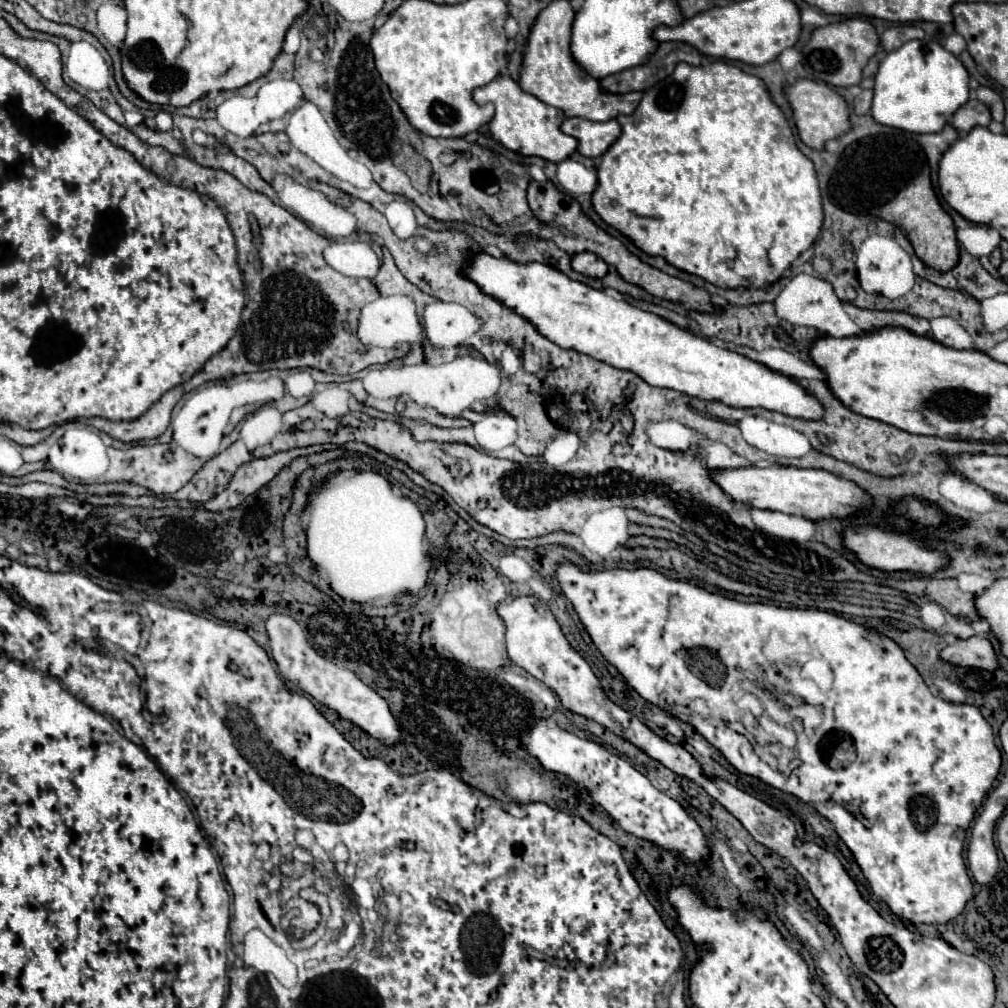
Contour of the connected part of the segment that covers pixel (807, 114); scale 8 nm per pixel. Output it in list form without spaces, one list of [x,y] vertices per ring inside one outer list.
[[[799,79],[787,89],[787,99],[795,111],[795,125],[799,129],[799,137],[805,145],[811,149],[823,151],[825,141],[837,139],[845,135],[851,129],[849,123],[849,107],[847,101],[827,83],[821,81],[811,81],[811,79]]]

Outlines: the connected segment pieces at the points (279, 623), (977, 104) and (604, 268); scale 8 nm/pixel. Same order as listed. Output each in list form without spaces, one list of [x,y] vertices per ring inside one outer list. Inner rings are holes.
[[[271,615],[267,619],[267,633],[271,639],[271,657],[275,659],[281,675],[289,681],[297,681],[303,691],[313,699],[337,711],[343,719],[349,719],[357,727],[365,729],[369,735],[385,741],[385,745],[395,745],[399,739],[399,727],[389,711],[389,705],[371,687],[367,687],[357,675],[345,667],[339,667],[325,657],[321,657],[307,641],[301,625],[289,615]]]
[[[971,99],[967,101],[955,115],[953,115],[953,121],[951,125],[959,131],[959,133],[969,133],[973,127],[981,125],[981,127],[987,127],[991,123],[991,113],[989,113],[989,107],[977,99]]]
[[[589,251],[573,255],[571,265],[575,271],[585,273],[589,277],[605,277],[609,271],[609,265],[601,257],[597,257],[595,253],[589,253]]]

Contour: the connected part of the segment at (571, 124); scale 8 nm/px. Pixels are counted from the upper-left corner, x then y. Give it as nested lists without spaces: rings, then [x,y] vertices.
[[[573,117],[573,119],[565,119],[561,129],[567,135],[577,137],[579,141],[577,151],[591,159],[599,159],[613,145],[613,141],[621,135],[621,125],[615,119],[597,123],[597,121]]]

